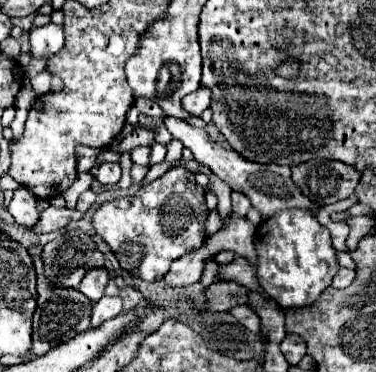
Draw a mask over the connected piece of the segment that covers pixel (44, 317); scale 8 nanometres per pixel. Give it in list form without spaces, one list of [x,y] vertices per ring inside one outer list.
[[[34,257],[34,267],[38,273],[38,307],[32,317],[32,355],[44,355],[56,345],[62,345],[64,341],[70,341],[78,333],[84,333],[90,325],[92,315],[92,303],[90,299],[76,291],[76,289],[60,289],[46,281],[44,277],[44,265],[40,257]]]

